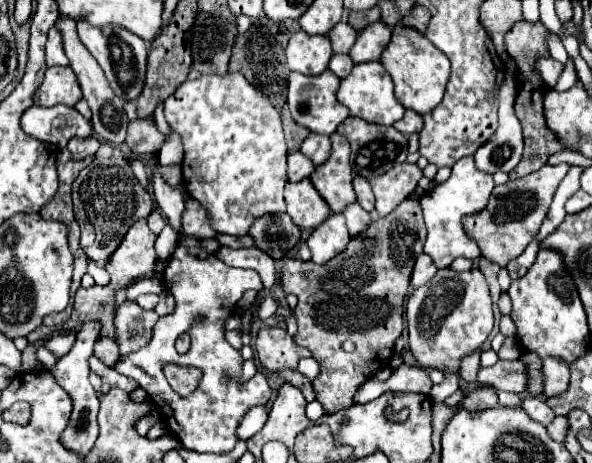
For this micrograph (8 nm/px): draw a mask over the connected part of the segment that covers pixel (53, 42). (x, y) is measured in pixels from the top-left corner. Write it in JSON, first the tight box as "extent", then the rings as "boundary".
{"extent":[45,26,68,66],"boundary":[[[56,26],[48,32],[48,42],[45,44],[45,57],[48,66],[68,66],[68,58],[66,58],[64,48],[62,48],[62,34],[60,34],[60,30]]]}

